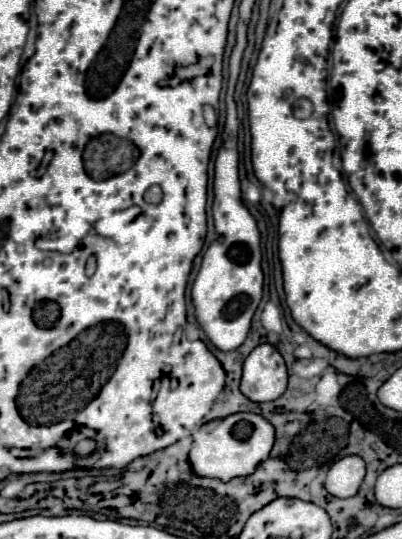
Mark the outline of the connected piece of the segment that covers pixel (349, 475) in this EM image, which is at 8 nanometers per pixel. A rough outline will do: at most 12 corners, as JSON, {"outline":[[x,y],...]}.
{"outline":[[348,455],[330,466],[324,487],[340,499],[360,489],[364,461]]}

